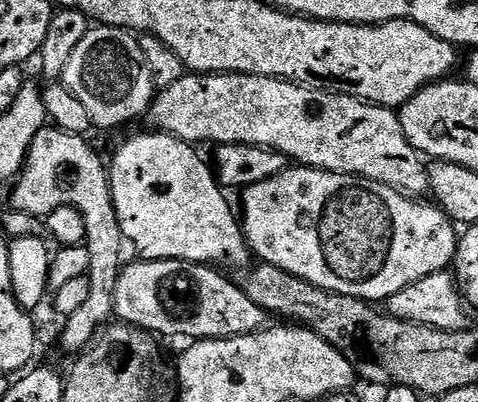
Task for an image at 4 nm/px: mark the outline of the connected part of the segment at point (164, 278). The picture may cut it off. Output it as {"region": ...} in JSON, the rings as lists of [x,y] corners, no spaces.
{"region":[[[135,259],[132,265],[124,264],[119,270],[113,291],[114,316],[163,339],[187,337],[208,341],[255,332],[264,324],[263,309],[245,295],[242,284],[234,285],[218,271],[210,264],[198,265],[196,261]]]}

